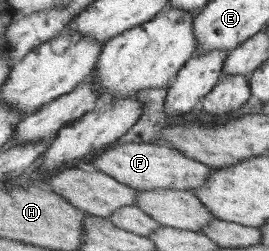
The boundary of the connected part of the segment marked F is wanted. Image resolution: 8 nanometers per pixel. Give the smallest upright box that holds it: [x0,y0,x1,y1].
[88,143,215,191]

